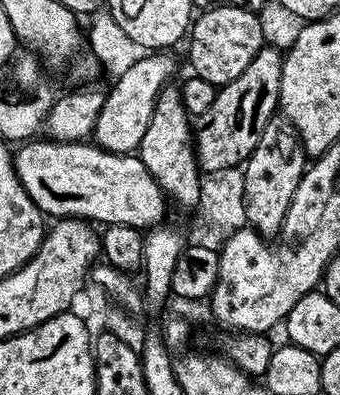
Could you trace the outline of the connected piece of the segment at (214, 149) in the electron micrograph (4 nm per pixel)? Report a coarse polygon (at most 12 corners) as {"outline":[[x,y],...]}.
{"outline":[[263,45],[196,116],[202,172],[239,167],[280,106],[280,50]]}

